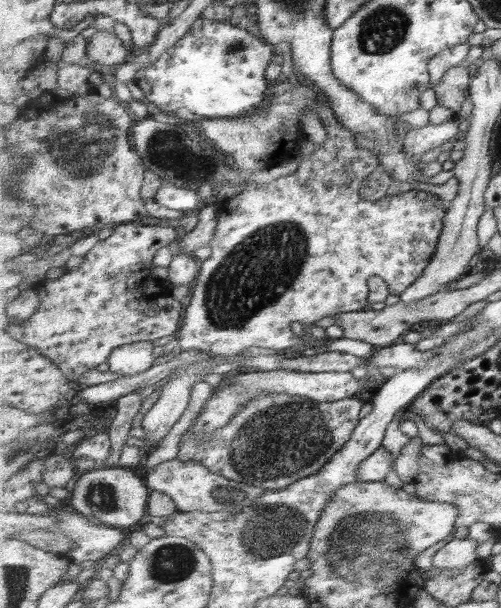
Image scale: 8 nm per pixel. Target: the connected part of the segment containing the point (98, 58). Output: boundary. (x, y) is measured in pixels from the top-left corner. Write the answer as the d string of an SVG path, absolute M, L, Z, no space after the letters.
M97 31L88 40L87 57L103 68L114 67L127 62L133 54L125 42L114 31Z

